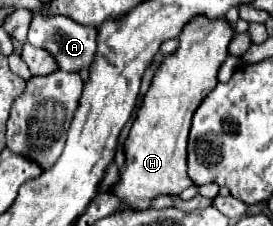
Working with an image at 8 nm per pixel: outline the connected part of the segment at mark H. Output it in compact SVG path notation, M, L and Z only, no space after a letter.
M197 16L179 34L179 48L163 58L125 140L127 162L119 170L121 180L113 188L113 194L123 200L121 208L143 210L149 208L151 198L159 194L181 194L193 186L187 174L187 134L191 118L201 100L217 86L217 72L229 56L233 36L235 28L225 18L211 20Z

